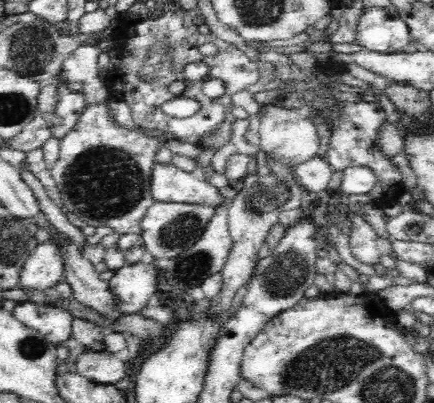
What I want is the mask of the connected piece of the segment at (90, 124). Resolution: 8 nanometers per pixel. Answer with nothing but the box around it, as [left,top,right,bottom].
[50,102,175,234]

